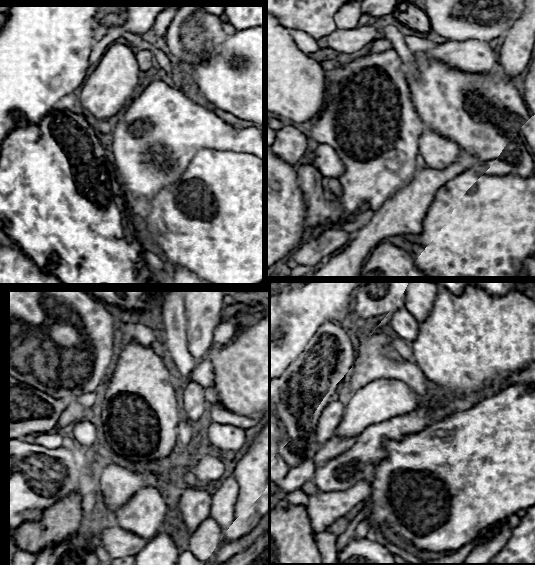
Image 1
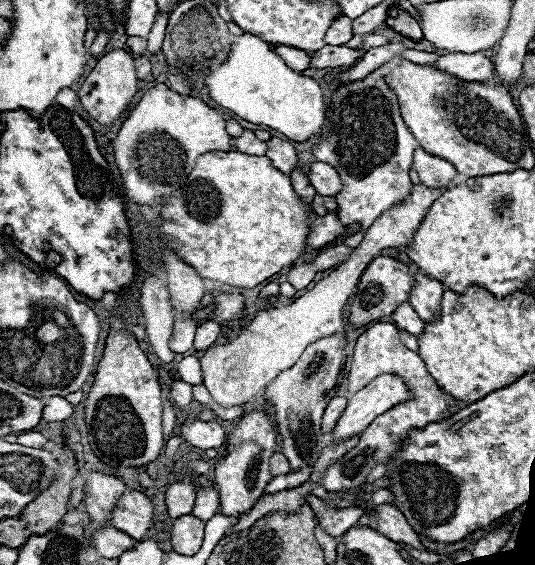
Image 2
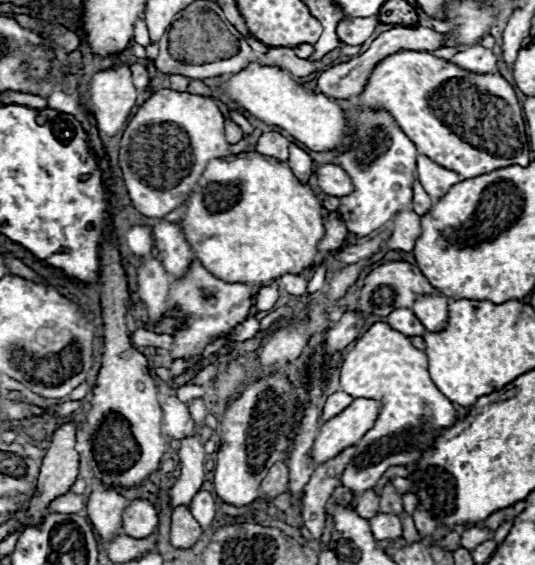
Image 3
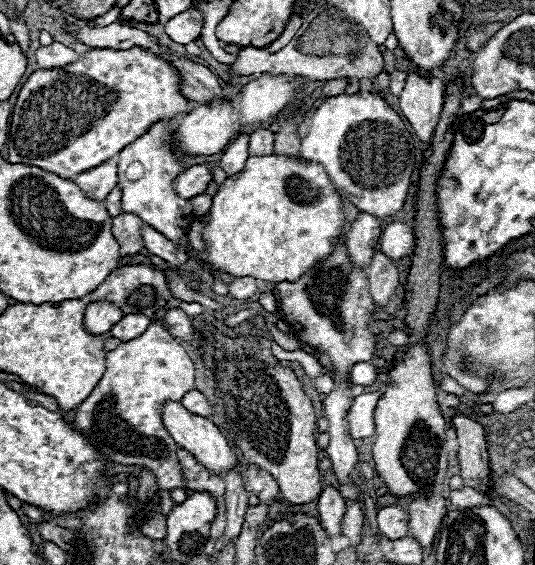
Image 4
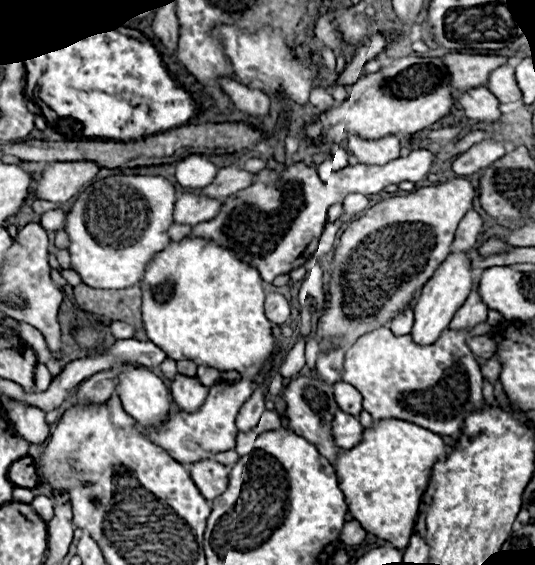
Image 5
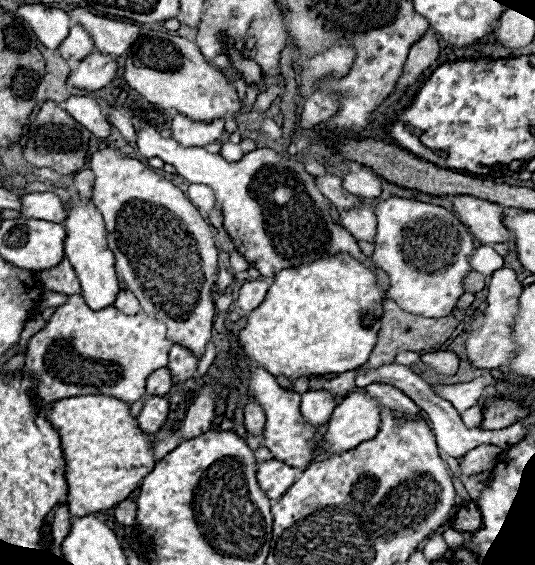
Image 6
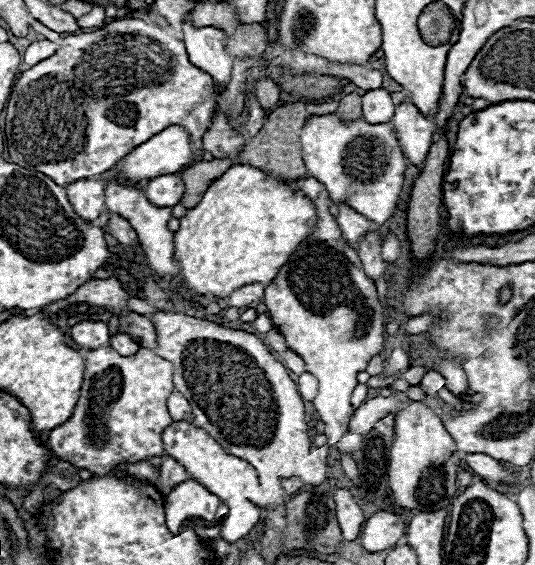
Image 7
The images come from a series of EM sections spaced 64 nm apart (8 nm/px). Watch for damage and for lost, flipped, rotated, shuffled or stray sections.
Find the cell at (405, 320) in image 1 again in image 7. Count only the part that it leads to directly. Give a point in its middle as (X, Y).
(126, 345)

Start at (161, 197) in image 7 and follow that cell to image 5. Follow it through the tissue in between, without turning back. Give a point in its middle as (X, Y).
(189, 391)

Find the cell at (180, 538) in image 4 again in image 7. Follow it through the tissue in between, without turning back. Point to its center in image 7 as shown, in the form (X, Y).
(191, 509)

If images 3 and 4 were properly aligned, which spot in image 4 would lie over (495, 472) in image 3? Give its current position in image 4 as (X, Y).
(39, 472)

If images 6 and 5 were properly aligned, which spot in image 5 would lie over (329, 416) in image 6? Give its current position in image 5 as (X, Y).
(174, 405)

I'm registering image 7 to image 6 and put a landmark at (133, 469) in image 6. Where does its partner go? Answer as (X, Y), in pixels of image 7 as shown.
(33, 325)

